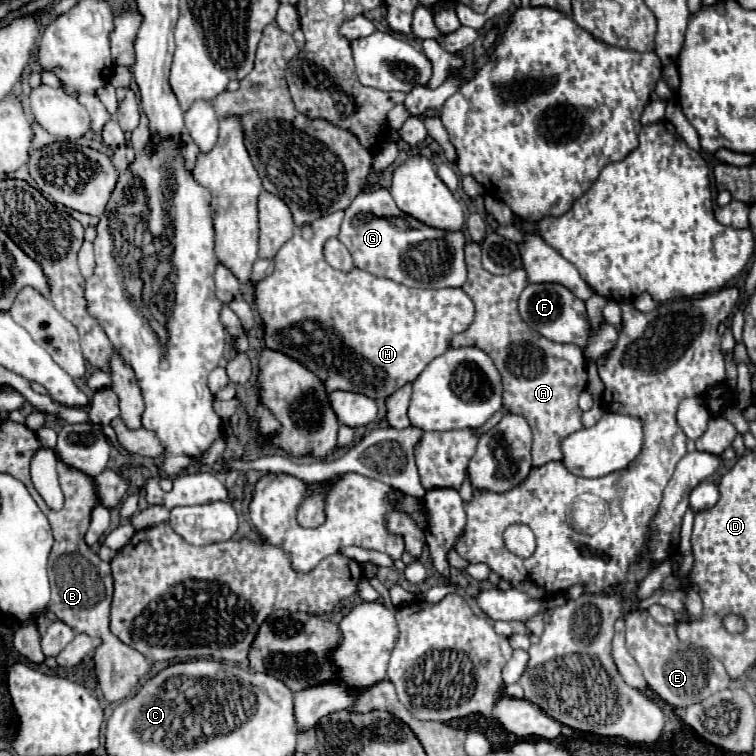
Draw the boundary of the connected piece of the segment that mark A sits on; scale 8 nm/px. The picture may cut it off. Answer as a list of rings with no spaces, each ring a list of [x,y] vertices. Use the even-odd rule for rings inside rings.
[[[471,242],[465,248],[469,278],[463,290],[475,302],[475,322],[461,334],[455,334],[449,342],[451,348],[477,346],[483,348],[497,364],[503,376],[503,406],[523,416],[533,430],[533,466],[543,466],[551,460],[561,460],[561,440],[571,432],[581,430],[581,408],[577,404],[579,394],[587,386],[587,370],[583,350],[575,344],[557,344],[537,332],[533,332],[517,312],[519,292],[529,284],[523,268],[513,270],[507,276],[489,274],[481,266],[481,248]]]

